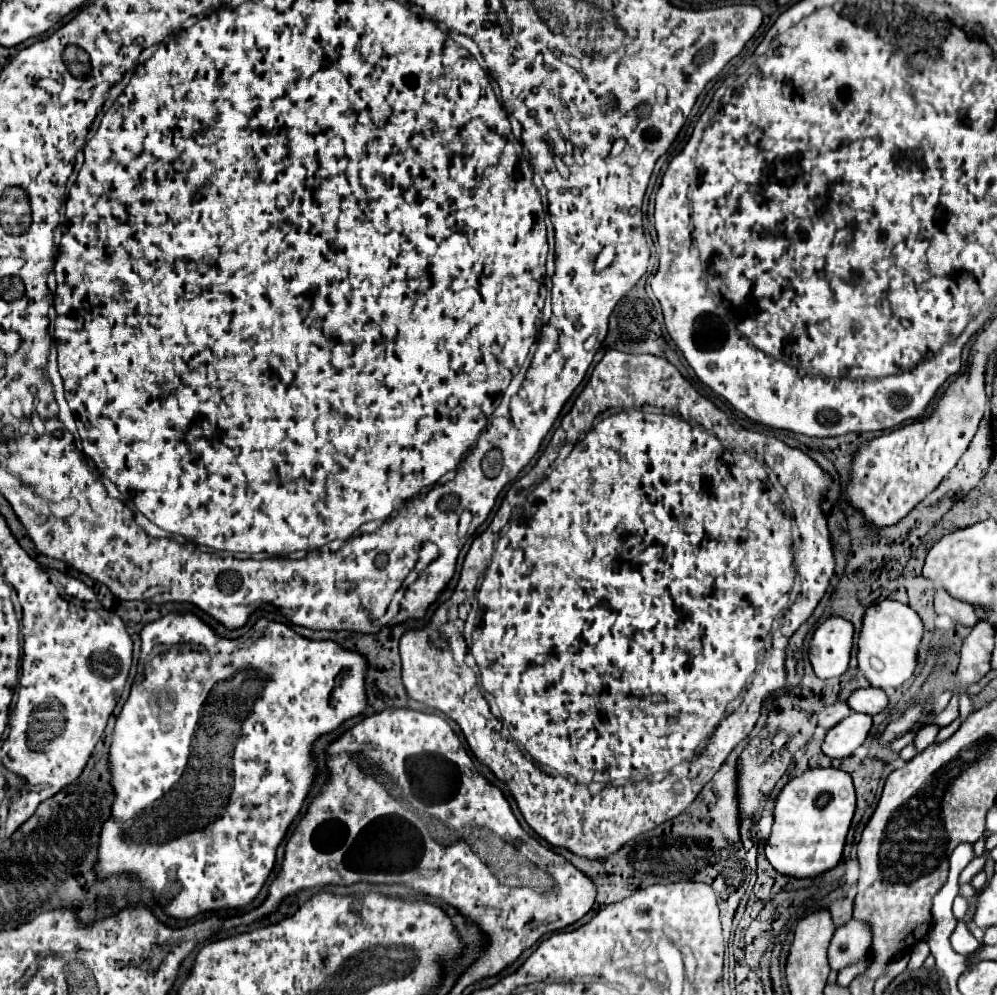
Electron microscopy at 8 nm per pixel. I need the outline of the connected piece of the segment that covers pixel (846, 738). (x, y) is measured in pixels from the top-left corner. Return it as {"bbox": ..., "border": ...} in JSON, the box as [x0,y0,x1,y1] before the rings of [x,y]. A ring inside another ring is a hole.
{"bbox":[822,713,872,759],"border":[[[852,713],[840,725],[834,725],[822,743],[824,755],[832,759],[850,757],[868,737],[872,727],[872,717],[866,713]]]}

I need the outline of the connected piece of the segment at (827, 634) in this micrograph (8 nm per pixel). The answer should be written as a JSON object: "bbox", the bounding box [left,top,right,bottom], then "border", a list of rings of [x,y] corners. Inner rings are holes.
{"bbox":[808,617,854,679],"border":[[[828,617],[810,639],[808,659],[818,679],[840,677],[848,669],[854,627],[842,617]]]}

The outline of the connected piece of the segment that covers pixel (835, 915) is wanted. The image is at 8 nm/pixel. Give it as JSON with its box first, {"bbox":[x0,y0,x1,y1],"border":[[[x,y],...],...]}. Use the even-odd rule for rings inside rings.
{"bbox":[830,899,854,925],"border":[[[838,899],[830,905],[830,913],[832,913],[832,919],[836,925],[844,925],[852,919],[852,907],[854,907],[854,901],[852,899]]]}

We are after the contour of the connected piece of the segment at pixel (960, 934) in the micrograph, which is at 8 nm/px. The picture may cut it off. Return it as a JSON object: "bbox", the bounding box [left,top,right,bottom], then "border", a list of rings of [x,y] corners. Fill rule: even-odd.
{"bbox":[950,921,980,955],"border":[[[960,921],[958,927],[954,929],[954,933],[952,933],[952,937],[950,937],[950,945],[954,947],[956,953],[964,953],[964,955],[974,953],[974,951],[980,947],[980,943],[978,943],[978,941],[974,939],[974,935],[968,931],[968,927],[966,927],[964,921]]]}

